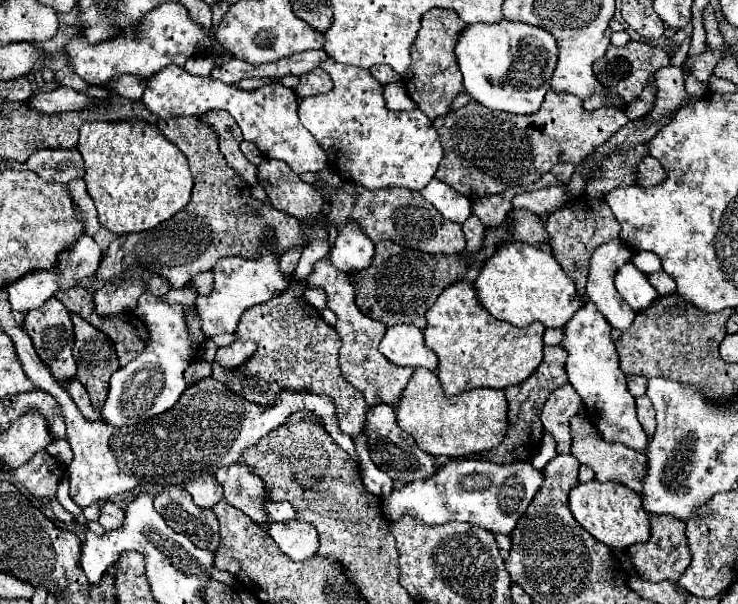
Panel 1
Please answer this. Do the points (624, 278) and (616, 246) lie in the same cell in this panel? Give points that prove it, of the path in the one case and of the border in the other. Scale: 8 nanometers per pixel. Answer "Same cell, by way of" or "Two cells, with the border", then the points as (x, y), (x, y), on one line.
Two cells, with the border (631, 259), (623, 266), (620, 266), (619, 270), (616, 270), (614, 286), (618, 294), (636, 313)

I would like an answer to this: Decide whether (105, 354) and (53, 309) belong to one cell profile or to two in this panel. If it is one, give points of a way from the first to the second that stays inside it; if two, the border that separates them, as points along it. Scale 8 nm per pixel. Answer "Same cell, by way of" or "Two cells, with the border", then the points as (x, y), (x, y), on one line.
Two cells, with the border (71, 314), (71, 321), (73, 324), (73, 331), (75, 336), (72, 354), (77, 366), (77, 372), (75, 377)

